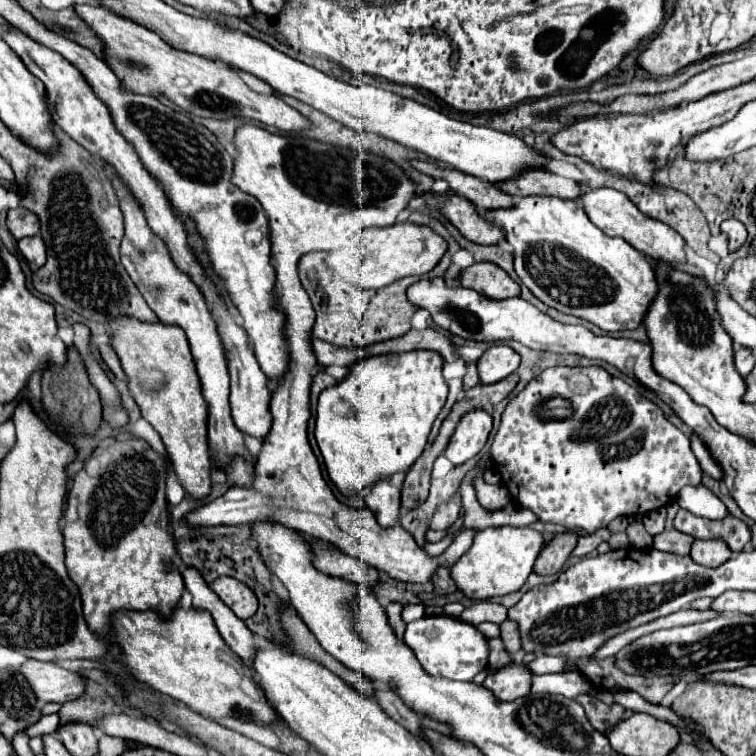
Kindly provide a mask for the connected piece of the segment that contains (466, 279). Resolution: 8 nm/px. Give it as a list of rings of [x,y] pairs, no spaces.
[[[475,263],[463,269],[461,281],[463,287],[489,299],[509,299],[521,295],[521,287],[495,263]]]

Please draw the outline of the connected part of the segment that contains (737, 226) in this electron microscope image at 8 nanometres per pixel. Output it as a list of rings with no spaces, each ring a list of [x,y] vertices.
[[[727,219],[727,221],[723,221],[723,223],[721,223],[721,231],[729,237],[729,251],[739,249],[739,247],[745,243],[745,239],[747,239],[747,229],[745,229],[745,225],[743,225],[741,221],[737,221],[737,219]]]

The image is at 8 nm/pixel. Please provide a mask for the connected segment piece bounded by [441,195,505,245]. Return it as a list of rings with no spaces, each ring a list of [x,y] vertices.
[[[443,195],[443,197],[445,197],[445,207],[441,211],[467,239],[479,245],[497,245],[499,241],[505,239],[503,229],[483,219],[477,207],[469,199],[459,195],[449,195],[449,197]]]

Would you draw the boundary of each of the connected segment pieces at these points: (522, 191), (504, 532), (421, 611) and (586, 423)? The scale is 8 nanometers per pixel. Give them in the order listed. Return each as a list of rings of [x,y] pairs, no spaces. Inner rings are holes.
[[[535,169],[535,171],[523,173],[521,177],[507,181],[507,183],[499,183],[497,187],[505,189],[505,193],[509,193],[513,197],[547,195],[547,197],[559,197],[559,199],[579,199],[583,195],[577,181],[559,177],[545,169]]]
[[[487,527],[475,533],[471,549],[453,565],[451,577],[459,589],[477,601],[503,597],[507,593],[519,591],[533,571],[535,559],[545,547],[545,539],[539,531],[529,527]]]
[[[405,605],[403,607],[403,621],[405,623],[421,619],[423,615],[425,615],[425,605]]]
[[[551,367],[551,369],[545,369],[537,379],[533,379],[525,387],[525,391],[521,391],[505,407],[505,411],[501,415],[499,431],[497,431],[495,441],[491,445],[491,453],[493,453],[493,467],[501,475],[501,483],[509,489],[509,495],[513,497],[513,501],[531,509],[541,521],[559,523],[565,529],[581,527],[587,533],[595,533],[595,531],[607,527],[615,517],[647,515],[653,509],[667,507],[685,485],[699,485],[701,483],[701,467],[691,451],[689,439],[663,417],[663,411],[655,403],[645,399],[635,387],[631,387],[623,379],[611,377],[601,367]]]

